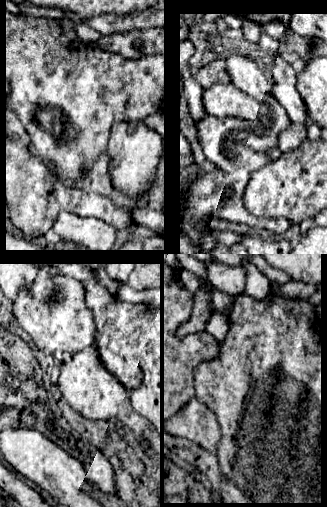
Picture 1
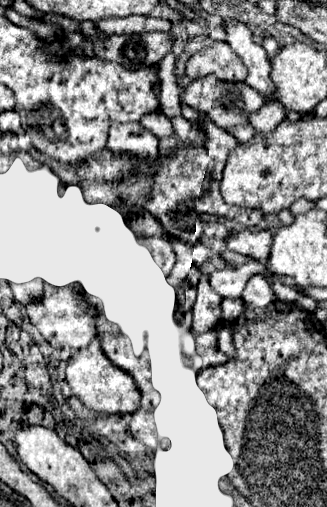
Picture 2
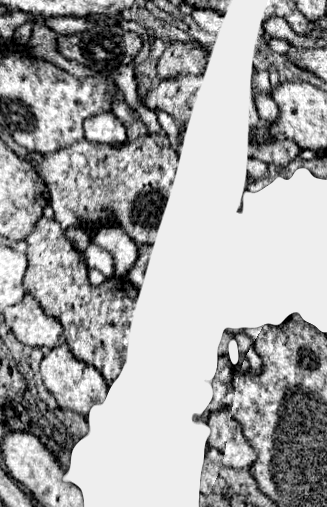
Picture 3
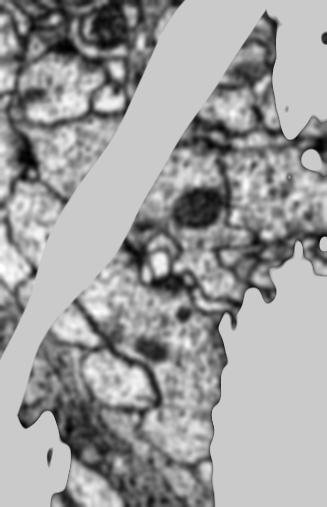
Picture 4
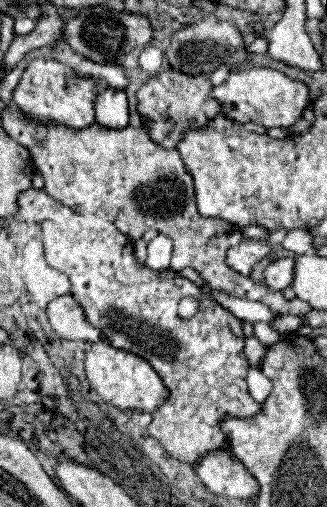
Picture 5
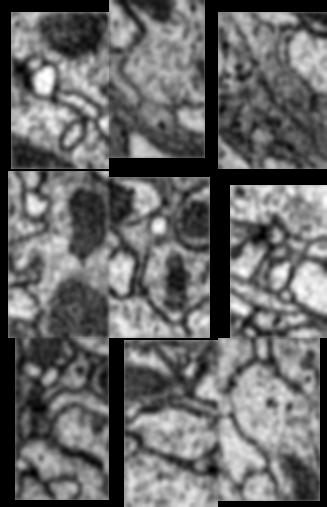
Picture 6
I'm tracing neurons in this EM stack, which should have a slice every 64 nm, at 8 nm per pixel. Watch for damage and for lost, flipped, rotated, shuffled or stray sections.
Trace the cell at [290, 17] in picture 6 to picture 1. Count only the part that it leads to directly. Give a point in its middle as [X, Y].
[53, 313]

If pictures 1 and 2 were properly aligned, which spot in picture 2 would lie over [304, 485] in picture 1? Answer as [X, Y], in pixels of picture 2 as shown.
[306, 488]

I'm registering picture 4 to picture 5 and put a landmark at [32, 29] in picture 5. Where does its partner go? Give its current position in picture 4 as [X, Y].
[45, 29]

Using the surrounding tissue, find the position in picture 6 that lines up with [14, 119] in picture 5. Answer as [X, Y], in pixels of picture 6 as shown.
[44, 464]

